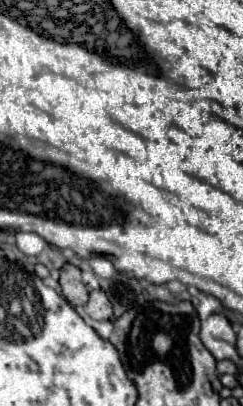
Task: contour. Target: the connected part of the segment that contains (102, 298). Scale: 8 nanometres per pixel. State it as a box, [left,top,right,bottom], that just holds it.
[84,290,112,320]

